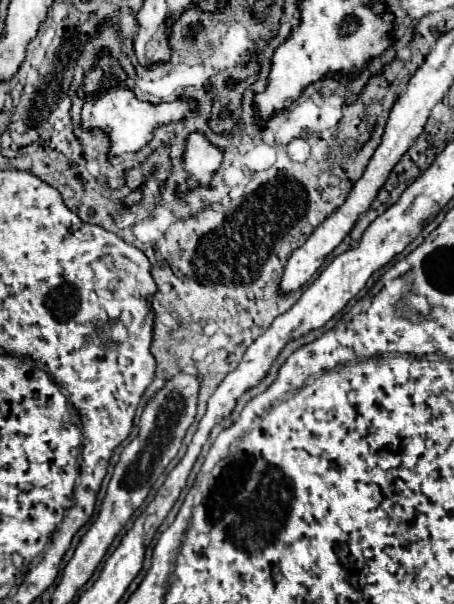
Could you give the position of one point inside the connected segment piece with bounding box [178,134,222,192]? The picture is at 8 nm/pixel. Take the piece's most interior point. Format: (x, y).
(198, 155)

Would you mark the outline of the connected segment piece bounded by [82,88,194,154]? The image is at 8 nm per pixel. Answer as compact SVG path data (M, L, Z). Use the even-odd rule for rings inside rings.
M110 88L104 90L102 98L96 102L88 102L82 108L82 122L84 128L94 128L100 126L106 130L112 138L112 152L110 154L126 154L126 152L136 152L144 148L144 144L150 142L152 132L158 124L168 124L174 120L182 120L194 110L194 102L186 100L174 100L166 104L150 104L150 102L140 102L136 100L132 90L122 90L122 88Z

